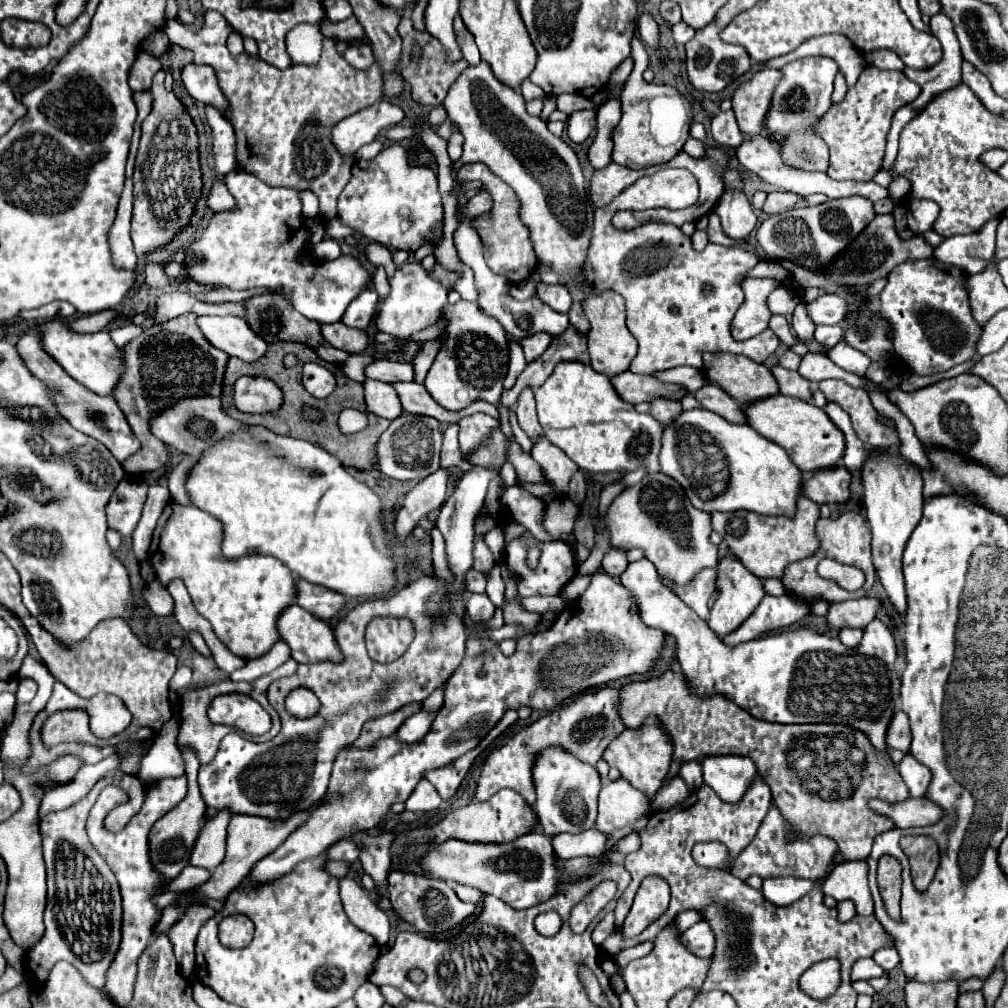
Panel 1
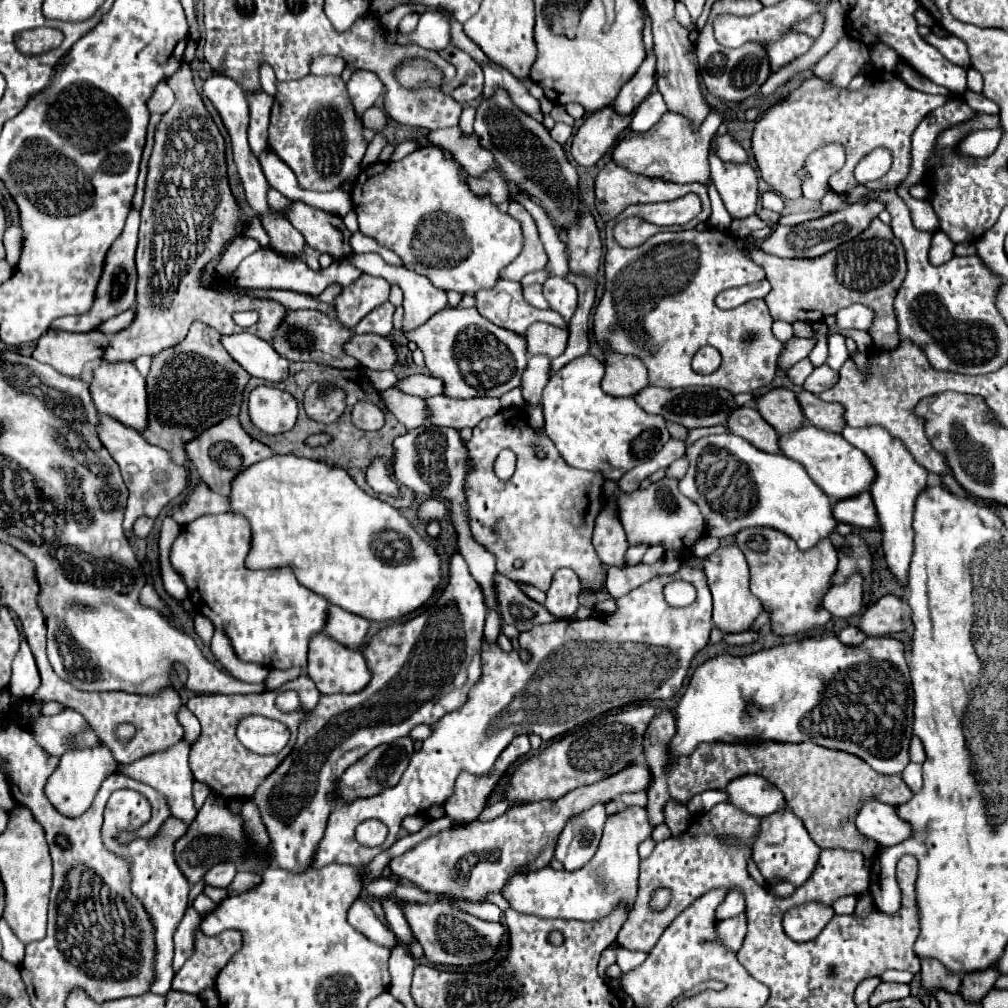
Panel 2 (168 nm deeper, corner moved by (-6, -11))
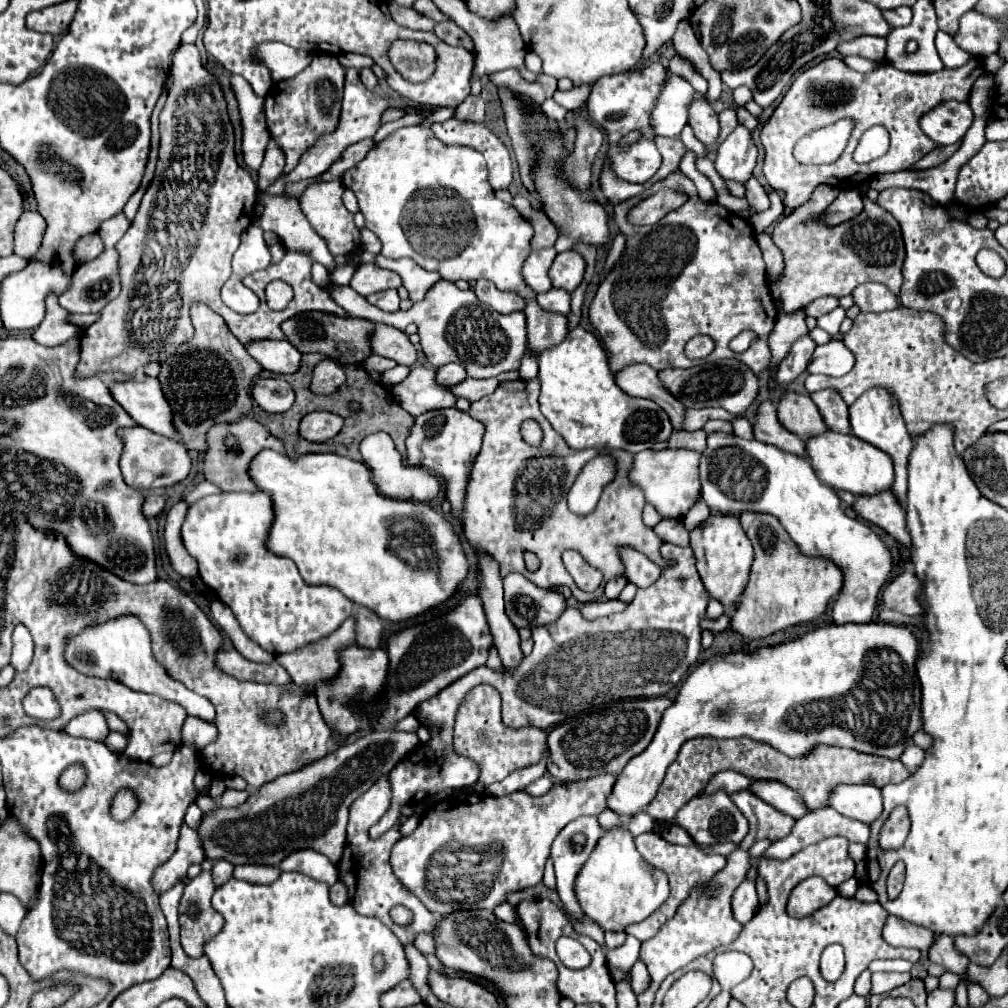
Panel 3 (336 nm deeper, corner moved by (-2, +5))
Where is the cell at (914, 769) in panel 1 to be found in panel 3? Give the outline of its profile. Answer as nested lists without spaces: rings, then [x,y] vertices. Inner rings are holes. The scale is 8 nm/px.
[[[911,744],[911,746],[907,746],[907,750],[901,754],[901,762],[903,762],[903,766],[913,774],[919,766],[921,766],[921,762],[923,762],[923,756],[925,756],[925,750],[921,750],[919,746],[915,746],[915,744]]]

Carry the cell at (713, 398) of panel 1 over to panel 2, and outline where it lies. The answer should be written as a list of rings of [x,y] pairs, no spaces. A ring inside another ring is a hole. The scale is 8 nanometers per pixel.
[[[737,408],[731,414],[731,420],[727,422],[729,430],[747,442],[751,442],[755,448],[769,452],[769,454],[779,454],[779,436],[771,424],[763,420],[763,416],[755,408]]]

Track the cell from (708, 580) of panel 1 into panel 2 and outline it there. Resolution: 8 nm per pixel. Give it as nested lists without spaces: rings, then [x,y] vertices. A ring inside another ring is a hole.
[[[683,566],[675,574],[669,576],[655,576],[653,580],[641,584],[631,594],[617,600],[617,612],[609,616],[599,616],[591,620],[557,620],[553,624],[535,626],[529,632],[521,632],[521,648],[531,652],[531,662],[523,664],[515,650],[509,654],[501,652],[497,644],[487,646],[483,644],[483,674],[475,682],[475,686],[469,692],[467,702],[457,708],[455,712],[449,712],[447,716],[439,718],[431,726],[431,736],[423,742],[421,752],[415,752],[411,756],[411,762],[401,776],[399,784],[395,788],[383,790],[379,796],[357,800],[355,804],[343,804],[341,800],[335,804],[335,810],[329,816],[325,836],[319,844],[319,852],[315,854],[315,868],[323,868],[327,864],[347,864],[355,866],[359,874],[365,874],[367,864],[379,854],[391,848],[397,840],[397,832],[401,830],[401,822],[405,816],[411,814],[425,814],[427,808],[435,804],[445,804],[453,792],[455,792],[455,778],[461,770],[469,770],[473,774],[485,774],[493,768],[499,754],[509,746],[509,742],[519,734],[539,734],[543,742],[549,742],[557,736],[567,734],[575,726],[605,714],[615,708],[639,704],[643,700],[669,700],[673,698],[679,688],[683,686],[683,680],[687,676],[687,670],[695,658],[695,654],[705,648],[709,642],[711,632],[711,592],[705,582],[705,574],[701,568]],[[673,580],[687,580],[697,588],[697,600],[687,608],[673,608],[663,600],[663,586]],[[377,818],[389,828],[387,840],[377,848],[365,848],[359,846],[355,840],[355,828],[361,820]]]

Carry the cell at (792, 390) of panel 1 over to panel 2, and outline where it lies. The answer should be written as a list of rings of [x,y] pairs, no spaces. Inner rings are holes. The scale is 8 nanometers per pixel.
[[[801,392],[797,394],[805,418],[819,430],[829,430],[835,434],[841,434],[845,428],[845,410],[843,404],[837,402],[821,402],[819,396],[811,392]]]

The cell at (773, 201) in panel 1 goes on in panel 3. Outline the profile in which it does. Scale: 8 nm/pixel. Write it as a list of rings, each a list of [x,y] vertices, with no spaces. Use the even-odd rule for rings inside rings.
[[[751,178],[751,180],[745,184],[745,188],[747,188],[745,198],[749,200],[749,212],[751,212],[751,214],[755,214],[755,212],[763,212],[763,210],[769,208],[767,192],[761,188],[761,184],[759,184],[755,178]]]

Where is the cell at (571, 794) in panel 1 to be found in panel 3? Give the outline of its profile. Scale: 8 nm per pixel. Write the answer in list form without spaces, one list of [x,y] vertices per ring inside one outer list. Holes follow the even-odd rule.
[[[581,816],[579,820],[573,820],[571,824],[567,824],[555,838],[553,846],[551,846],[551,858],[555,862],[555,876],[557,876],[557,892],[559,892],[559,898],[563,900],[563,906],[569,914],[573,916],[583,916],[577,900],[575,900],[575,894],[573,894],[573,880],[577,876],[577,872],[581,870],[581,866],[587,862],[589,854],[593,852],[597,840],[601,838],[603,834],[603,828],[599,826],[597,818],[595,816]]]

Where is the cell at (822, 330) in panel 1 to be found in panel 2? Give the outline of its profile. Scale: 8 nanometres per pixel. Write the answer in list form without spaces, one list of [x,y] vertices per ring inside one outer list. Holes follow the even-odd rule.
[[[831,334],[827,338],[827,344],[829,344],[827,366],[831,366],[833,370],[839,370],[843,366],[843,362],[849,358],[849,352],[847,352],[847,346],[845,346],[845,336]]]

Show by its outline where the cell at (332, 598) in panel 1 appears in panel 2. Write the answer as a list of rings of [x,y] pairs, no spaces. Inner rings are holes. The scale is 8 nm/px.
[[[329,606],[327,618],[327,636],[337,640],[347,648],[361,648],[365,644],[365,636],[369,632],[369,622],[359,618],[339,606]]]

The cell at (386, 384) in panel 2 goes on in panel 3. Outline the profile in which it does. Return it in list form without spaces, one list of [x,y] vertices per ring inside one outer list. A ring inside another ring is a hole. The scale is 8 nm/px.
[[[395,366],[395,368],[391,368],[391,370],[385,370],[383,372],[383,378],[385,378],[385,384],[397,384],[397,382],[401,382],[407,374],[409,374],[409,366]]]

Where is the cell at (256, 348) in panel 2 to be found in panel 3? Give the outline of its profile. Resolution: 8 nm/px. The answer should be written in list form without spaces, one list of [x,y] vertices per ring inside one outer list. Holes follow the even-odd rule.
[[[255,340],[245,344],[245,350],[257,364],[275,374],[293,374],[301,362],[299,350],[287,340]]]

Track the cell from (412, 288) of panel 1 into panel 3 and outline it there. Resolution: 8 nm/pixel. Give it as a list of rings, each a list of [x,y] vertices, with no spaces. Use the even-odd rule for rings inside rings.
[[[377,254],[375,256],[375,264],[377,266],[385,266],[387,270],[393,270],[401,276],[403,280],[403,286],[407,288],[409,292],[409,300],[415,304],[415,302],[421,302],[427,294],[427,290],[441,280],[439,272],[427,272],[423,270],[421,266],[417,266],[411,258],[403,258],[403,260],[391,260],[391,258],[385,258],[383,254]]]

